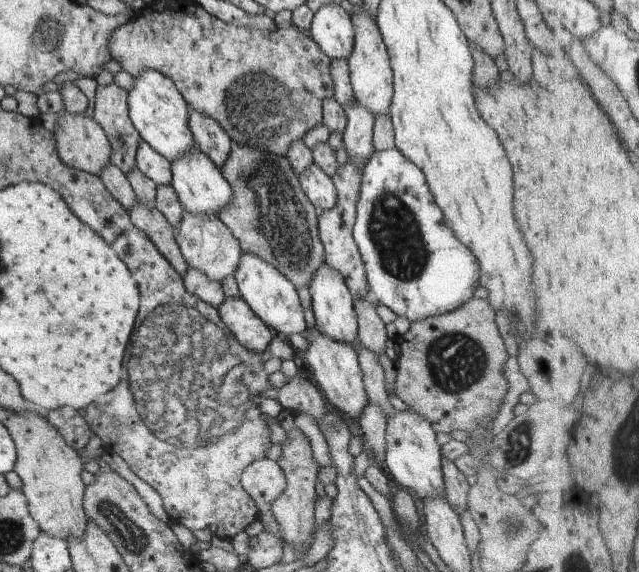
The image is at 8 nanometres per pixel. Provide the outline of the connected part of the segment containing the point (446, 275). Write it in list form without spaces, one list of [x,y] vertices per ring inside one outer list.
[[[395,147],[372,151],[364,165],[353,236],[365,265],[373,300],[386,305],[396,315],[402,315],[410,322],[458,309],[473,297],[479,286],[480,265],[476,257],[454,237],[452,229],[444,221],[440,207],[434,203],[424,173]]]

